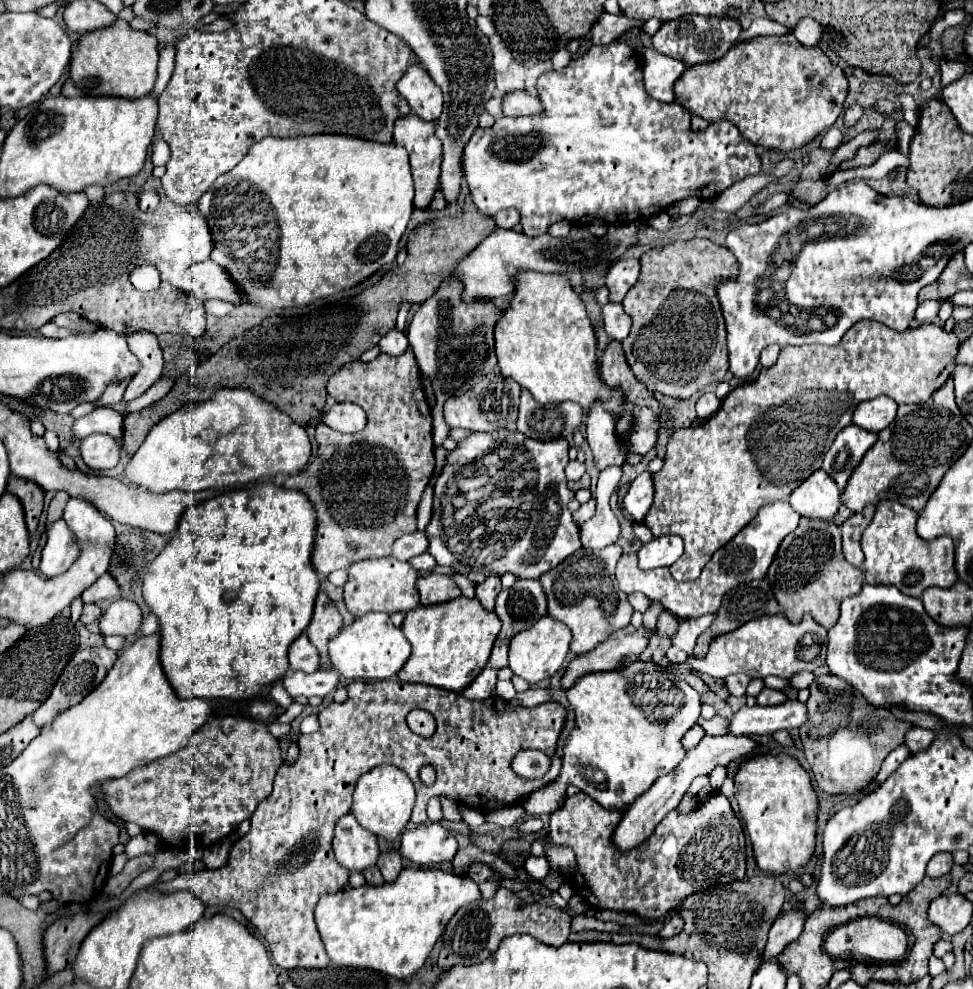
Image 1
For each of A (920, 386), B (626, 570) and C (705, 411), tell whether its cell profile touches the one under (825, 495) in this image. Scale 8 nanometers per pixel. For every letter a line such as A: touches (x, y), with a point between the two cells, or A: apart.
A: touches (802, 481)
B: touches (793, 508)
C: apart

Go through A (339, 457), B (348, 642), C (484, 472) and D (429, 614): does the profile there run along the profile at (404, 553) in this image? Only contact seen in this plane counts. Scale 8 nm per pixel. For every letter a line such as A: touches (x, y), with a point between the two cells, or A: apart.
A: touches (400, 537)
B: apart
C: touches (426, 541)
D: apart

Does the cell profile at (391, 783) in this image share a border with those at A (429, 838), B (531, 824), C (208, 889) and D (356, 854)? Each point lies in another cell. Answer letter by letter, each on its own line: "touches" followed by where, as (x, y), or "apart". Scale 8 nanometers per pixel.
A: touches (404, 831)
B: apart
C: touches (397, 767)
D: touches (363, 827)

